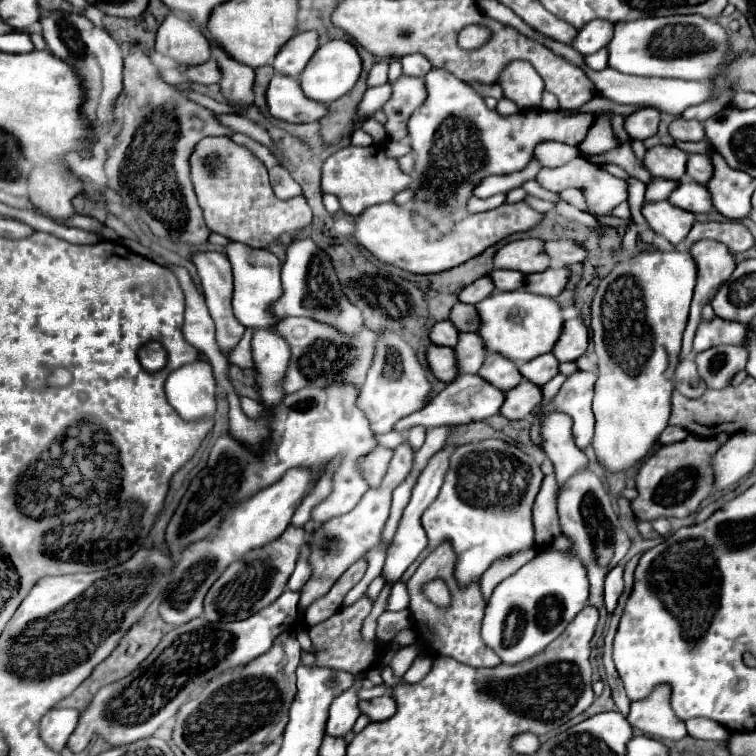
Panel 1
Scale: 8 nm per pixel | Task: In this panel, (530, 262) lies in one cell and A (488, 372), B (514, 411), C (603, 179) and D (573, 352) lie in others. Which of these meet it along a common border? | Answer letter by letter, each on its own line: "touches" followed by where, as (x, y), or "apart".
A: apart
B: apart
C: apart
D: apart

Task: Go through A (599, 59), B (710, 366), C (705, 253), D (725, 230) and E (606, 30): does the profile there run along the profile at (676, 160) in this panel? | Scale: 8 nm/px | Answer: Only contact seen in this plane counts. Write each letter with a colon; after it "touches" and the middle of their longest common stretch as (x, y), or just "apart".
A: apart
B: apart
C: apart
D: apart
E: apart

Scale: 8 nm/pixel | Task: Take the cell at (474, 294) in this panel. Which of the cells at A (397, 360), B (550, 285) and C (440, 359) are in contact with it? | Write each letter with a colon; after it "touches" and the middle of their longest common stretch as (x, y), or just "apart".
A: apart
B: apart
C: apart

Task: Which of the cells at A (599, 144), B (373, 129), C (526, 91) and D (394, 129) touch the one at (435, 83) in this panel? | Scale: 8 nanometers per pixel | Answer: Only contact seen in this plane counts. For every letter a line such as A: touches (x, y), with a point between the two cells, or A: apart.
A: touches (588, 131)
B: apart
C: touches (529, 107)
D: touches (418, 107)

